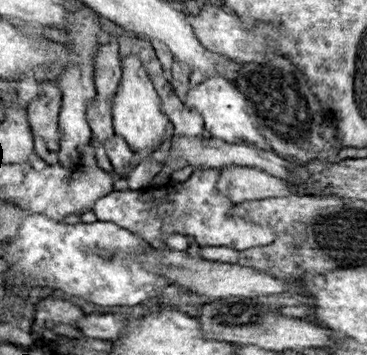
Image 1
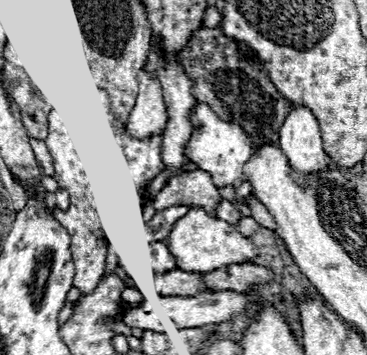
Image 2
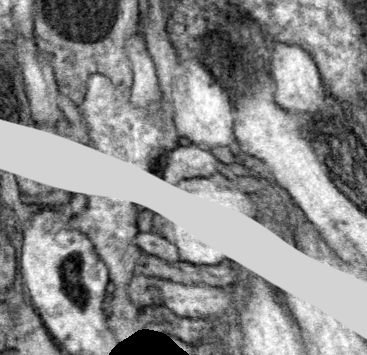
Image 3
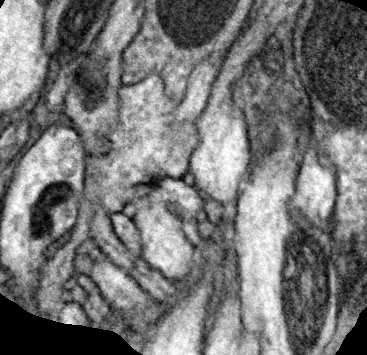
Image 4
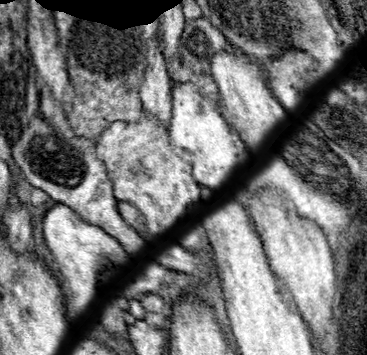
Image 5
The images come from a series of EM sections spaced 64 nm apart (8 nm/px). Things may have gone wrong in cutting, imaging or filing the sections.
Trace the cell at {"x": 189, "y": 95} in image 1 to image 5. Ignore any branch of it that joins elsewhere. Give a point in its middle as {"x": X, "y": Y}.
{"x": 201, "y": 137}

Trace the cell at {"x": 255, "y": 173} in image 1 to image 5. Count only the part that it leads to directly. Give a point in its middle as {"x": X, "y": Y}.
{"x": 156, "y": 86}

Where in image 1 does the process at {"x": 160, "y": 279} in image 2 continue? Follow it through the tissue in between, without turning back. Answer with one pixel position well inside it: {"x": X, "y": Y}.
{"x": 97, "y": 112}

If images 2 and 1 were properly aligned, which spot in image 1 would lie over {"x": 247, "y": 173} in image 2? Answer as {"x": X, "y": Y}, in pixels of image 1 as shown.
{"x": 207, "y": 87}

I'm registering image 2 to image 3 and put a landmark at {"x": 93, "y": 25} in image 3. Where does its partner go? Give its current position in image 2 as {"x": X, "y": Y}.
{"x": 110, "y": 39}

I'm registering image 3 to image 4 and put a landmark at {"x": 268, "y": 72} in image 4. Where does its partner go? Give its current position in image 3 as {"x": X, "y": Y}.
{"x": 185, "y": 3}

